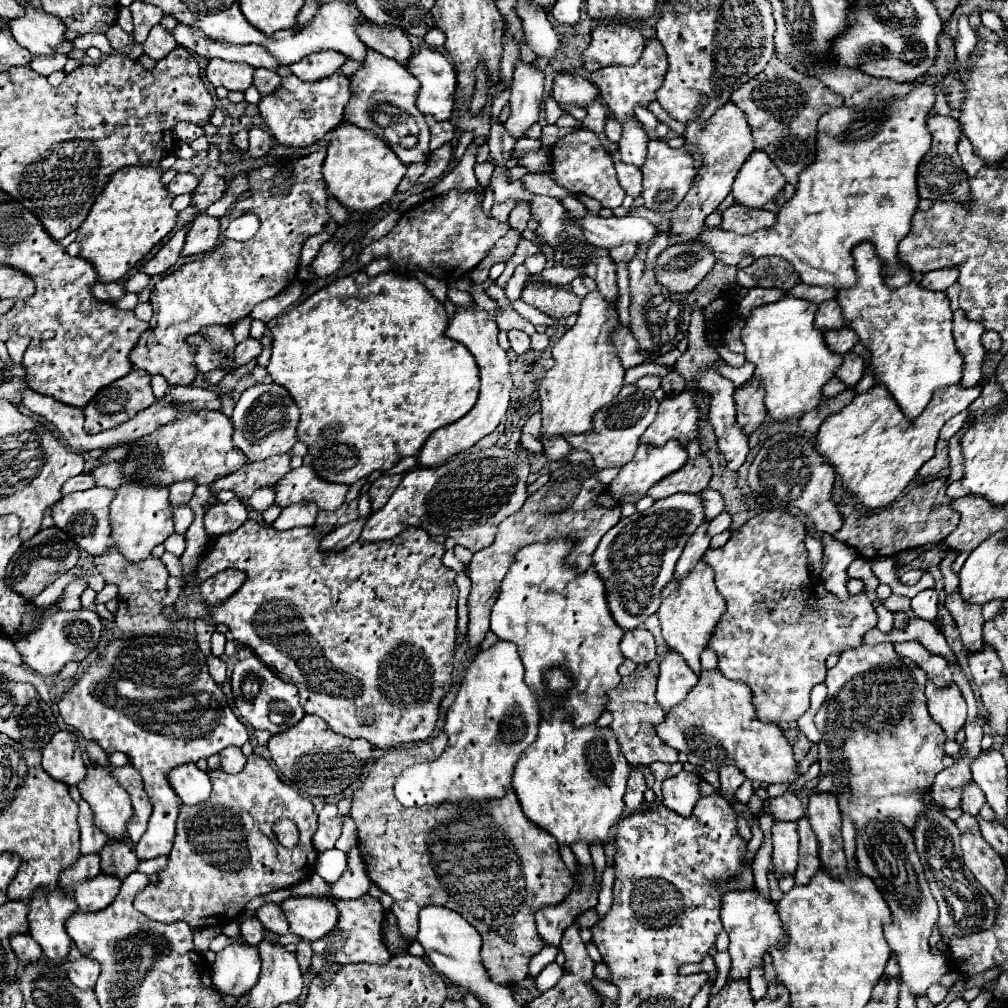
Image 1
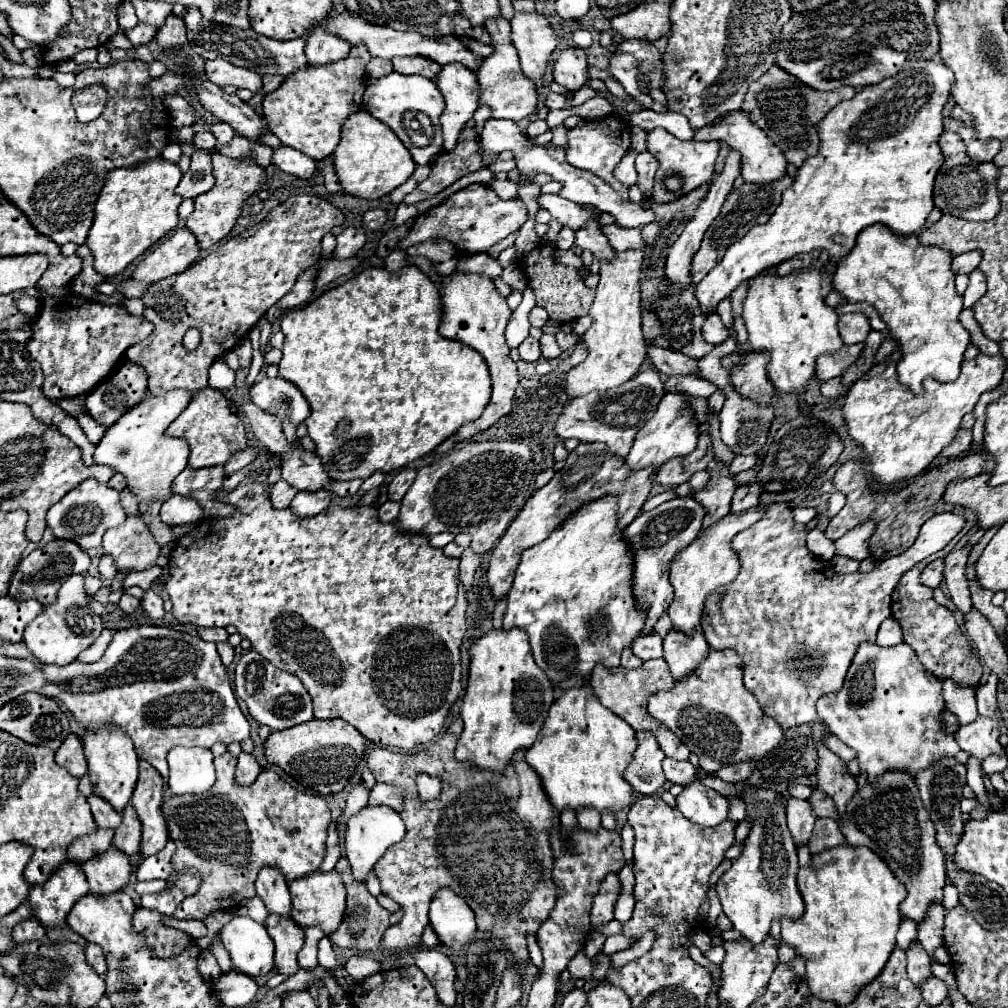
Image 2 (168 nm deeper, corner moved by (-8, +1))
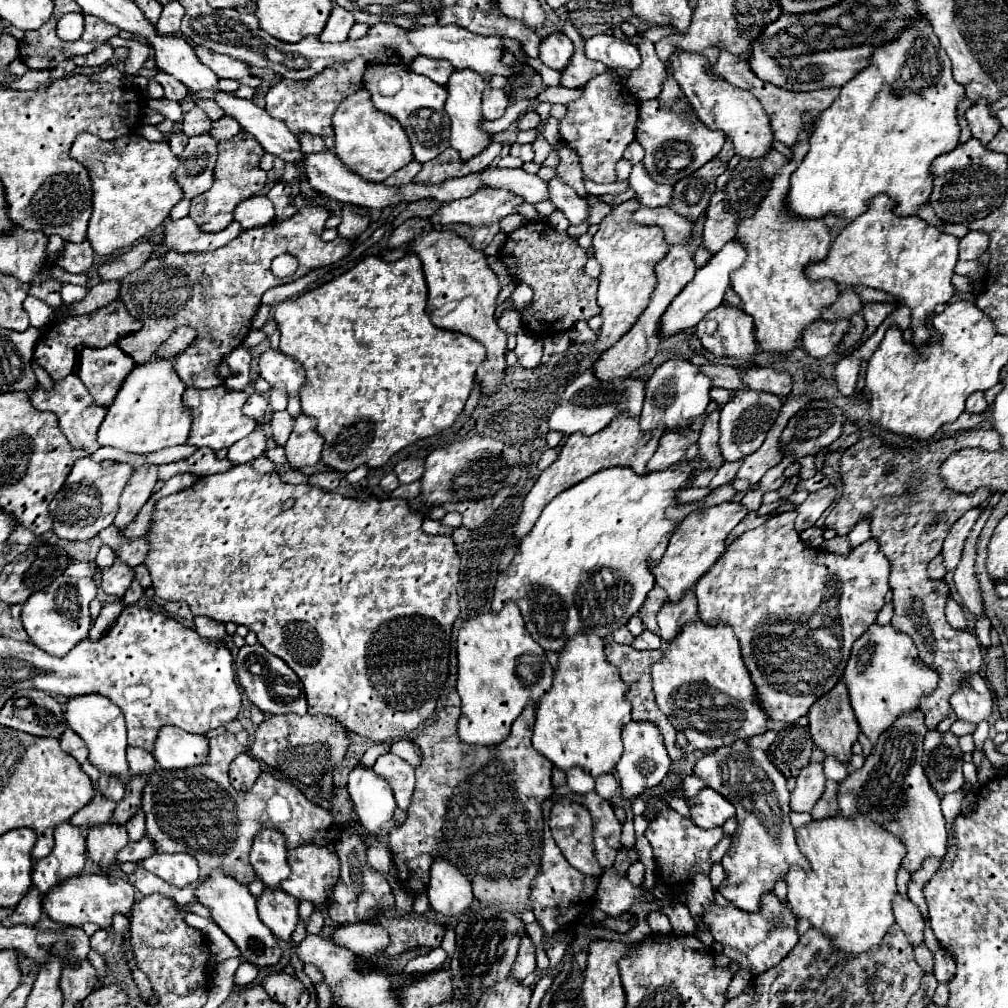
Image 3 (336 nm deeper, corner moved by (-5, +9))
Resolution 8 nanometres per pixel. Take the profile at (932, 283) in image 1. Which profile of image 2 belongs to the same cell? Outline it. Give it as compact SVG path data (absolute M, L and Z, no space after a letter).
M968 251L968 253L962 253L962 255L956 255L954 261L952 261L952 271L958 275L958 273L972 273L974 269L978 269L982 257L980 257L980 251Z

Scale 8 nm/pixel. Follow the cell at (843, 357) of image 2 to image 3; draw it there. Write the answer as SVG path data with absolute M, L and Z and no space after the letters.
M821 321L821 325L813 325L813 329L809 329L809 333L805 333L803 347L807 349L807 353L811 357L825 359L829 353L833 353L837 349L837 345L845 337L847 329L849 329L849 321L837 321L837 323Z

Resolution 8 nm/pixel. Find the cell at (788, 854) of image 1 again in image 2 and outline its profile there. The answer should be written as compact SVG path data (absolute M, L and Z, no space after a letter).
M788 797L786 813L788 813L788 829L790 829L796 845L808 843L812 829L814 829L814 823L816 823L816 815L812 813L810 801Z

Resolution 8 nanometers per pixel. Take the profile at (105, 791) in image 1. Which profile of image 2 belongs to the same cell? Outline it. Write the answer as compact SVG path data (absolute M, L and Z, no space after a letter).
M104 725L104 729L88 729L82 735L82 745L88 759L88 775L94 783L94 793L106 799L116 811L124 811L138 781L138 755L132 739L122 729L116 729L116 725Z

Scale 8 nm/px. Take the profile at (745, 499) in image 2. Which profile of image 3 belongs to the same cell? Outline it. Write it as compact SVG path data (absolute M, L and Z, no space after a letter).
M787 399L785 405L781 407L781 413L777 417L777 421L773 423L773 427L769 429L767 433L767 439L765 443L757 449L757 453L751 453L743 459L743 465L741 469L737 471L735 479L747 479L749 485L757 485L761 481L761 477L771 469L775 467L779 461L781 461L781 453L777 449L777 441L779 441L779 435L781 435L781 429L787 425L789 417L801 409L801 405L805 405L809 399Z

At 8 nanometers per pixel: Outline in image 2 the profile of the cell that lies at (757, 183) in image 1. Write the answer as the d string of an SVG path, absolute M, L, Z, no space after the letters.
M730 111L728 115L722 115L720 119L716 119L712 125L702 127L694 133L696 141L722 141L726 143L730 149L738 151L742 157L742 177L746 183L772 183L776 179L780 179L786 173L786 161L784 161L784 153L780 153L780 149L776 149L776 145L772 143L772 139L756 125L752 123L752 119L748 117L748 113L744 111Z

